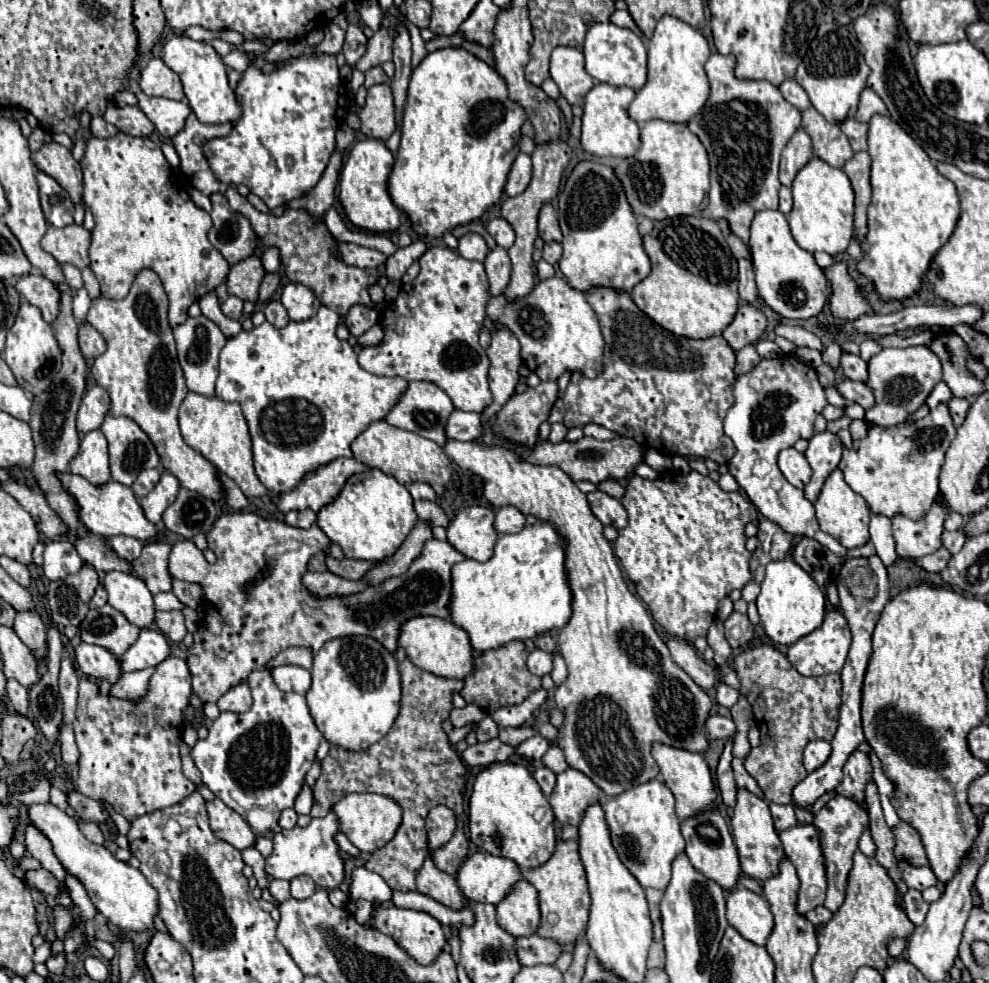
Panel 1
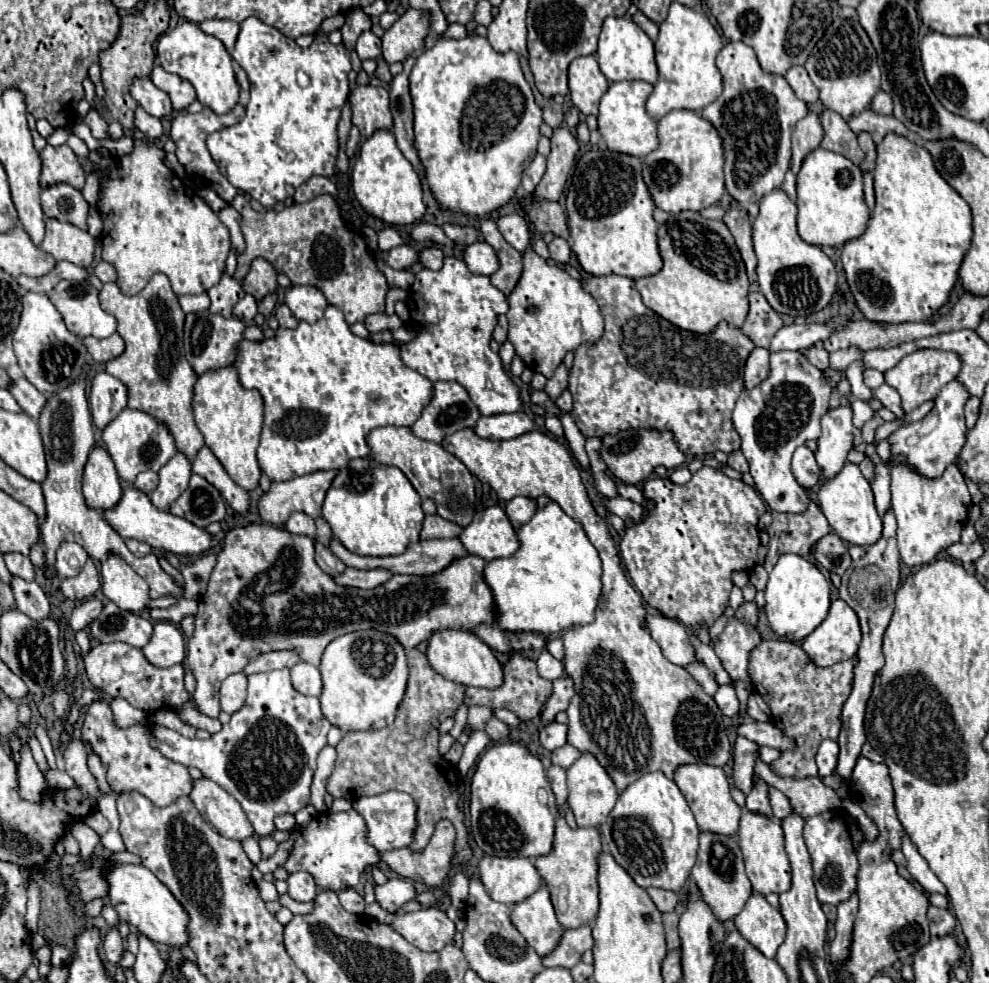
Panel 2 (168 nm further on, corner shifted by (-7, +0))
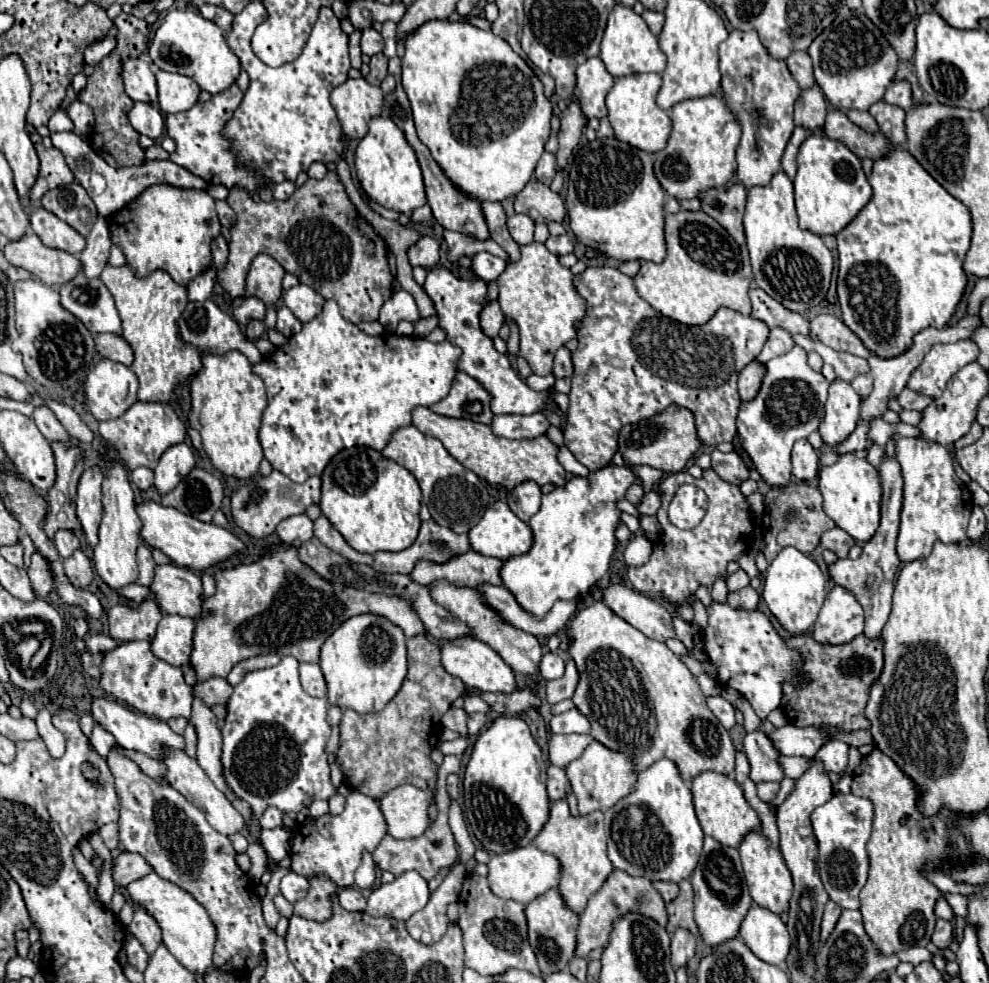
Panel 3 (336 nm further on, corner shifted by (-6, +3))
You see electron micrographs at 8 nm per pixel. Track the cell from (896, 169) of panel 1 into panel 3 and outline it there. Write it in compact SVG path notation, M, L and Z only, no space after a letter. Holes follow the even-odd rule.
M891 149L887 157L877 159L869 175L869 185L873 187L871 201L837 233L837 297L843 323L859 335L861 343L873 355L891 359L903 355L919 331L927 327L943 329L953 317L967 287L963 259L971 241L971 215L969 209L951 197L905 149Z

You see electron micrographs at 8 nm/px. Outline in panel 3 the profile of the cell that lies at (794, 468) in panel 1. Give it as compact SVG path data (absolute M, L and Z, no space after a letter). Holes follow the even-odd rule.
M799 439L791 451L793 475L799 481L811 481L819 473L819 457L807 439Z

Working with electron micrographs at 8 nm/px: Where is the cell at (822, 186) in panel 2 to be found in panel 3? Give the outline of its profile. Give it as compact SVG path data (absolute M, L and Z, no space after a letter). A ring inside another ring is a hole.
M813 133L803 141L793 183L799 227L815 235L837 235L871 199L871 185L861 169L861 159L849 147L823 133Z

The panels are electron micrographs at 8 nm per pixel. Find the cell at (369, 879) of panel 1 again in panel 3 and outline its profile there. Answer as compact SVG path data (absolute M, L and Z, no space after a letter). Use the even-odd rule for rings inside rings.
M405 871L393 883L373 889L367 897L367 909L371 917L395 917L409 919L415 911L423 909L429 901L427 881L417 871Z

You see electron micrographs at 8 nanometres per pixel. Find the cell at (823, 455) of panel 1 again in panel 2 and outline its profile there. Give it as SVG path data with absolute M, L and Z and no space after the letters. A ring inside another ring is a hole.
M848 406L828 410L822 418L822 434L818 438L816 462L822 470L824 480L834 478L846 464L846 456L854 444L852 430L852 410Z

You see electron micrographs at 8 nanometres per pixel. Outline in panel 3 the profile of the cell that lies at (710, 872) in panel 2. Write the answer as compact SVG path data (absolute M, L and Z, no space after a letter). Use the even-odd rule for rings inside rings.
M707 835L701 859L691 875L691 883L695 891L695 923L699 927L703 943L717 947L727 939L737 937L741 921L745 919L753 903L743 877L743 867L737 849L725 847Z

